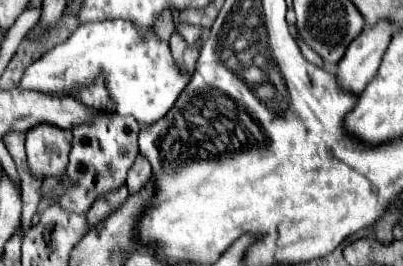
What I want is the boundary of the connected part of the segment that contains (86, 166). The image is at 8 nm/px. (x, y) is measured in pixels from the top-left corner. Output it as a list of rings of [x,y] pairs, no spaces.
[[[101,113],[91,125],[79,125],[73,129],[73,149],[69,155],[69,167],[65,175],[43,181],[43,197],[59,193],[67,183],[77,181],[75,187],[59,195],[59,205],[71,213],[85,213],[101,193],[115,191],[125,183],[127,171],[139,155],[137,145],[139,123],[133,117],[119,117],[117,113]]]

